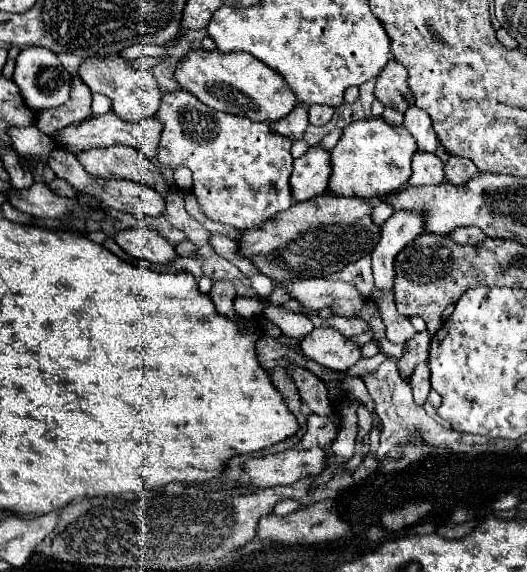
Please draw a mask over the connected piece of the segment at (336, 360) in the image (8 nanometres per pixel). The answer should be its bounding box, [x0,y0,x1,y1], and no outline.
[300,326,362,370]

